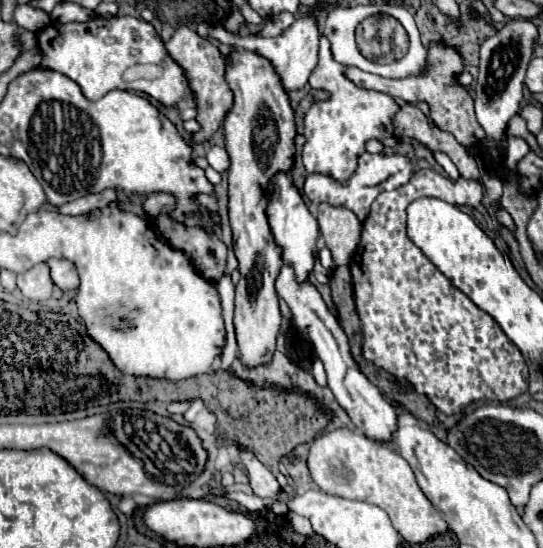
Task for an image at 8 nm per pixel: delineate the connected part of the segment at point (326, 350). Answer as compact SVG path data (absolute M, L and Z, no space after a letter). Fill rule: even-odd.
M282 266L280 276L276 280L276 292L280 298L286 300L286 304L290 306L292 314L294 314L294 324L308 334L308 338L312 340L318 358L324 362L326 374L328 374L328 386L334 392L338 404L348 412L348 416L352 418L354 426L366 434L372 440L378 442L388 442L392 444L394 434L396 434L396 420L398 420L398 412L396 408L382 396L382 392L368 382L368 378L358 370L352 354L350 354L350 346L348 346L348 338L344 334L344 330L340 328L338 320L330 314L330 310L326 308L320 292L316 290L316 286L306 280L304 284L296 284L296 276L292 276L292 268Z

